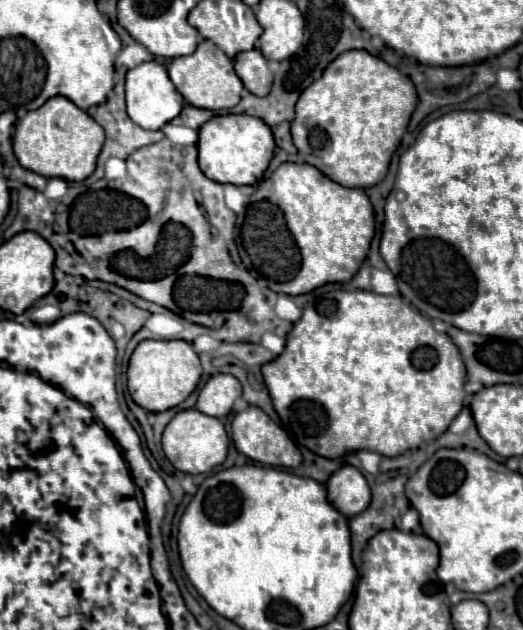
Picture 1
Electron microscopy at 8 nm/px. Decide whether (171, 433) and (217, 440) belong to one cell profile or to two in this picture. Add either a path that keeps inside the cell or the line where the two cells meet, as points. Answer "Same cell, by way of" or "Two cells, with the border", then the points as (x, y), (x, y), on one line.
Same cell, by way of (203, 440)

